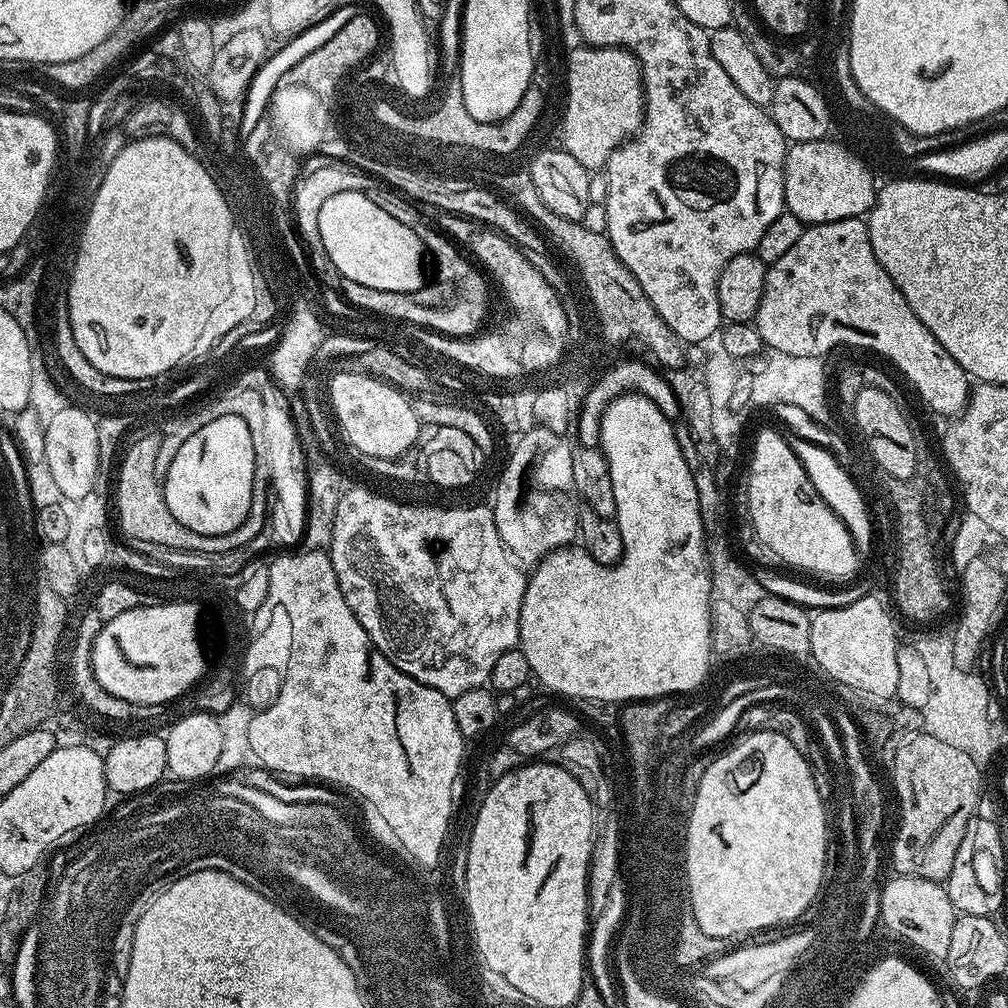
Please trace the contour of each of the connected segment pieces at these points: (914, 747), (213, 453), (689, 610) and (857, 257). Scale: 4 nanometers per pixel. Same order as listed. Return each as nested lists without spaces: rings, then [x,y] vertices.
[[[921,730],[907,735],[901,745],[898,746],[897,753],[894,754],[894,760],[890,763],[890,770],[892,770],[894,795],[903,796],[904,804],[903,831],[900,831],[900,839],[899,843],[896,844],[895,853],[896,864],[902,869],[900,875],[941,882],[947,881],[950,870],[954,870],[954,854],[958,854],[958,846],[962,846],[962,838],[969,835],[970,828],[968,828],[968,823],[971,822],[972,815],[975,814],[976,807],[980,804],[980,774],[982,774],[982,768],[976,765],[969,755],[958,750],[957,747],[951,747],[949,743],[943,743],[939,738],[932,738],[930,734]]]
[[[240,416],[214,418],[214,422],[206,422],[198,434],[190,434],[190,438],[182,442],[182,450],[174,454],[174,462],[170,462],[167,472],[163,473],[165,504],[183,527],[200,534],[224,535],[242,525],[247,517],[254,490],[254,470],[254,442],[247,422]]]
[[[625,394],[610,402],[610,406],[604,411],[604,417],[600,420],[598,447],[609,464],[609,480],[613,483],[616,503],[614,521],[620,527],[624,553],[620,560],[612,565],[600,565],[580,546],[557,548],[555,552],[544,557],[531,569],[528,576],[528,585],[522,598],[518,647],[526,654],[526,662],[530,662],[530,670],[537,681],[540,679],[550,691],[557,692],[560,696],[573,696],[577,702],[594,700],[602,704],[620,706],[625,702],[637,700],[672,698],[675,692],[692,692],[708,676],[708,663],[712,660],[712,638],[714,642],[714,627],[711,624],[714,593],[712,578],[709,575],[702,514],[699,512],[698,498],[701,494],[696,491],[694,484],[697,473],[686,464],[686,458],[679,449],[673,421],[664,417],[655,400],[647,394]]]
[[[846,218],[838,222],[826,222],[825,224],[814,224],[805,227],[802,238],[798,238],[798,242],[794,242],[794,246],[790,246],[790,250],[786,250],[786,254],[782,254],[782,258],[778,258],[774,263],[768,265],[768,273],[766,274],[766,286],[762,290],[762,302],[756,311],[756,319],[754,325],[758,334],[761,335],[763,343],[776,354],[790,354],[791,356],[819,356],[827,357],[827,352],[831,350],[835,344],[849,344],[852,348],[869,348],[872,352],[877,352],[880,356],[885,356],[910,383],[916,387],[918,395],[924,399],[924,404],[928,408],[933,408],[940,416],[948,416],[947,418],[955,418],[963,412],[964,407],[968,405],[968,394],[970,391],[970,377],[962,366],[958,366],[958,362],[952,355],[945,350],[938,342],[938,338],[934,338],[934,334],[930,334],[930,330],[926,330],[926,326],[918,318],[918,314],[914,314],[914,310],[910,310],[910,302],[906,302],[906,298],[902,294],[902,290],[898,290],[898,286],[890,278],[890,274],[886,274],[886,270],[878,262],[878,258],[874,254],[874,246],[870,246],[870,234],[868,233],[868,225],[860,218]]]

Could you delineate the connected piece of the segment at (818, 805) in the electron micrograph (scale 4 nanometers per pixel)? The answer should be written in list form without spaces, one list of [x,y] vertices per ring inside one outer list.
[[[750,731],[729,752],[713,759],[698,786],[693,837],[689,841],[685,874],[689,898],[706,934],[731,941],[734,936],[776,928],[796,920],[817,902],[827,852],[827,816],[805,753],[782,733]]]

